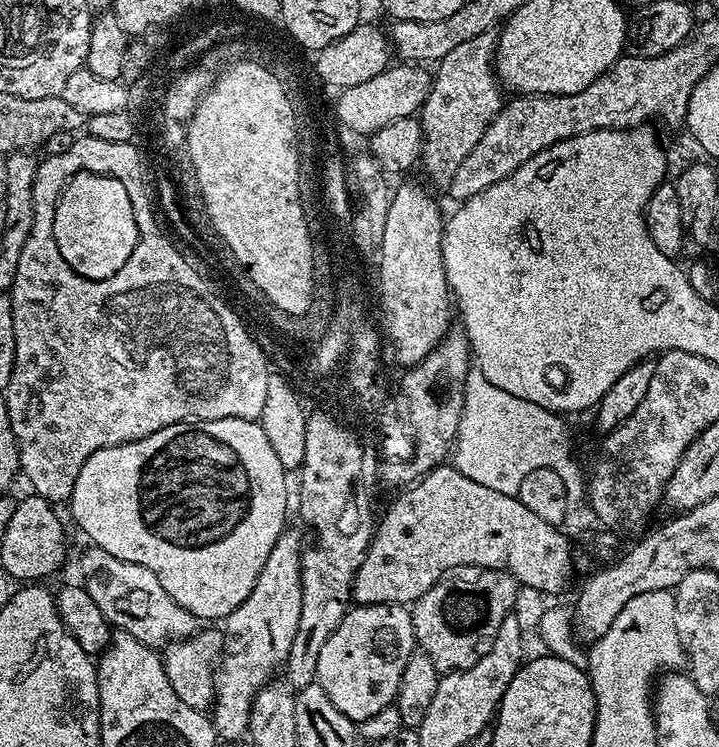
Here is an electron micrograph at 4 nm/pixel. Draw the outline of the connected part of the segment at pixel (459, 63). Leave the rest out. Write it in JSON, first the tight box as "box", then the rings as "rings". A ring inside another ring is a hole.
{"box":[418,31,506,189],"rings":[[[495,31],[478,34],[478,38],[470,38],[470,42],[462,42],[455,50],[450,50],[450,54],[435,65],[432,86],[418,113],[424,135],[419,167],[432,179],[433,189],[451,189],[462,158],[478,146],[478,138],[482,138],[505,103],[506,96],[494,67],[497,39]]]}

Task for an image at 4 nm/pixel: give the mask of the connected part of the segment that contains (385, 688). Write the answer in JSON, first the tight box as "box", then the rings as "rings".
{"box":[315,604,417,722],"rings":[[[362,604],[349,607],[342,618],[338,630],[326,638],[322,654],[318,654],[318,670],[315,683],[326,690],[326,698],[346,714],[353,722],[359,722],[378,714],[388,704],[395,701],[398,694],[398,682],[402,682],[402,670],[417,647],[416,631],[412,625],[412,613],[403,604]]]}

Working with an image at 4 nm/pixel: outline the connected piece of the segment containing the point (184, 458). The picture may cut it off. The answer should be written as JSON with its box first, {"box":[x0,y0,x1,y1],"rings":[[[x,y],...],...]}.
{"box":[70,418,288,622],"rings":[[[218,418],[217,420],[197,420],[187,424],[166,426],[146,438],[131,440],[118,446],[106,446],[90,458],[86,458],[86,466],[78,474],[78,482],[74,482],[70,511],[75,527],[80,527],[89,536],[91,543],[97,548],[106,550],[106,554],[114,554],[114,558],[134,562],[138,566],[146,566],[158,582],[162,582],[162,590],[196,617],[200,622],[220,622],[227,618],[254,590],[254,582],[258,582],[258,574],[262,574],[262,566],[266,566],[266,558],[270,558],[270,550],[278,542],[278,538],[286,530],[284,519],[288,516],[288,477],[285,468],[278,460],[270,441],[263,433],[259,422],[242,418]]]}

